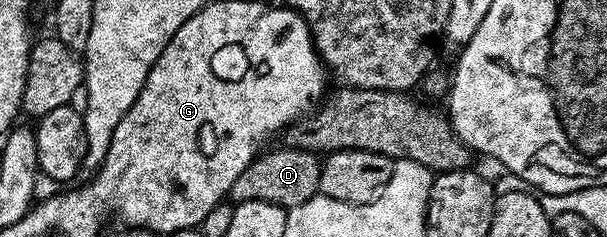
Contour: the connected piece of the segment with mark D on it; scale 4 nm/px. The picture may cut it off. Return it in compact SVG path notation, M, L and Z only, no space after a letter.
M270 148L268 151L262 152L245 168L243 175L239 175L239 179L235 179L231 194L234 202L275 203L279 208L288 211L291 208L299 207L299 203L307 203L313 197L318 196L322 158L311 151L280 148Z

